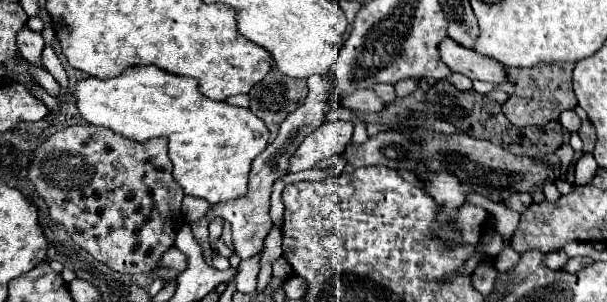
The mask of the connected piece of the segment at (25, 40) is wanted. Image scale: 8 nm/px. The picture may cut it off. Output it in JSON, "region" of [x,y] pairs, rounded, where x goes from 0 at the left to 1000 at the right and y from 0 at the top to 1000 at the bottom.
{"region":[[[41,89],[41,96],[31,103],[28,149],[31,149],[35,182],[38,182],[48,209],[54,209],[58,222],[74,228],[71,209],[68,209],[68,175],[71,175],[71,156],[74,156],[74,136],[71,136],[68,109],[58,109],[58,103],[51,103],[48,89]]]}

